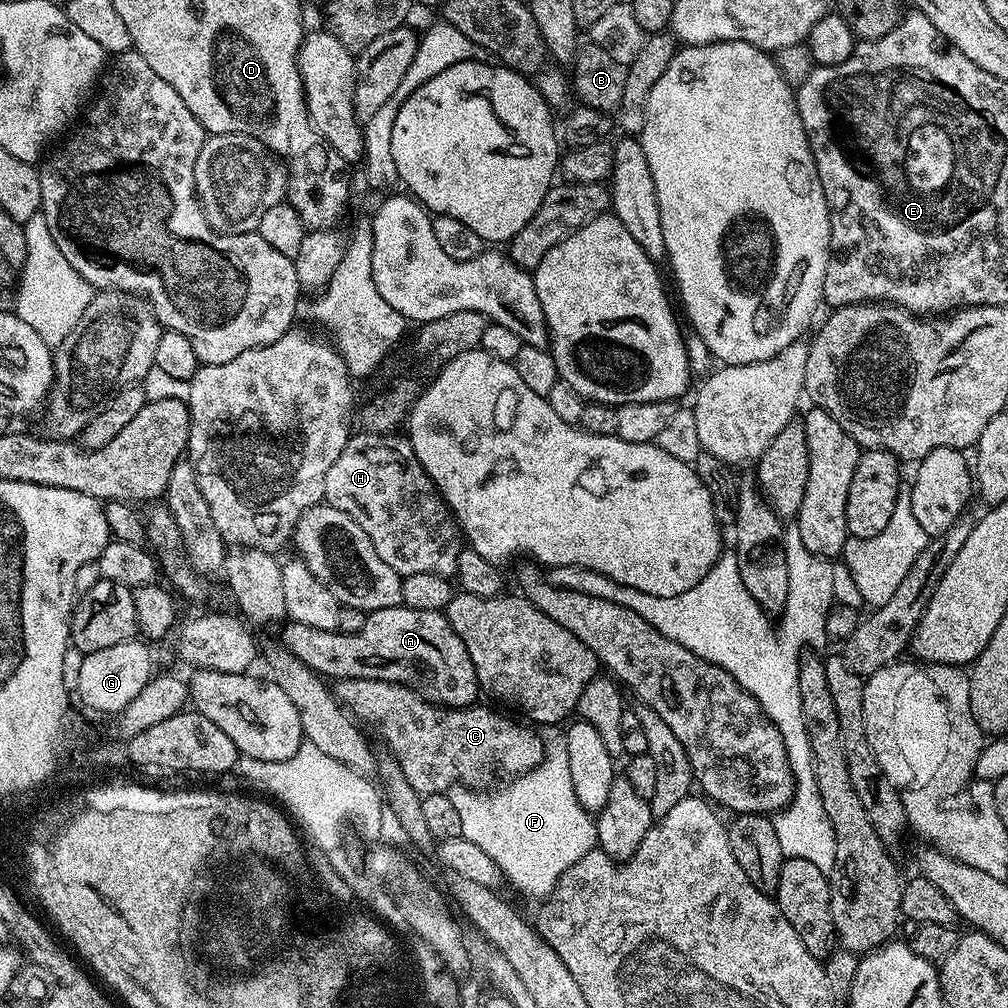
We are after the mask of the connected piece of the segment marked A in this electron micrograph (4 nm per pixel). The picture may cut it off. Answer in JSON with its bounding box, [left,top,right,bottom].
[312,608,477,708]

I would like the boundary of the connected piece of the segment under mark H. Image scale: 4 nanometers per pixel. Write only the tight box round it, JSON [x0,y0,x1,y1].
[324,431,462,578]

